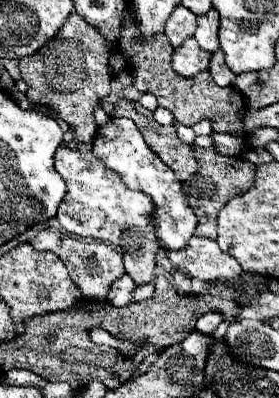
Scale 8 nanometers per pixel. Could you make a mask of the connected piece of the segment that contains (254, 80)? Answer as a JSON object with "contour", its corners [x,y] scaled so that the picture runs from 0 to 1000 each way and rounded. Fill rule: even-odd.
{"contour":[[[864,183],[857,198],[849,198],[849,214],[864,229],[878,229],[885,219],[907,219],[907,214],[935,214],[921,183]]]}

